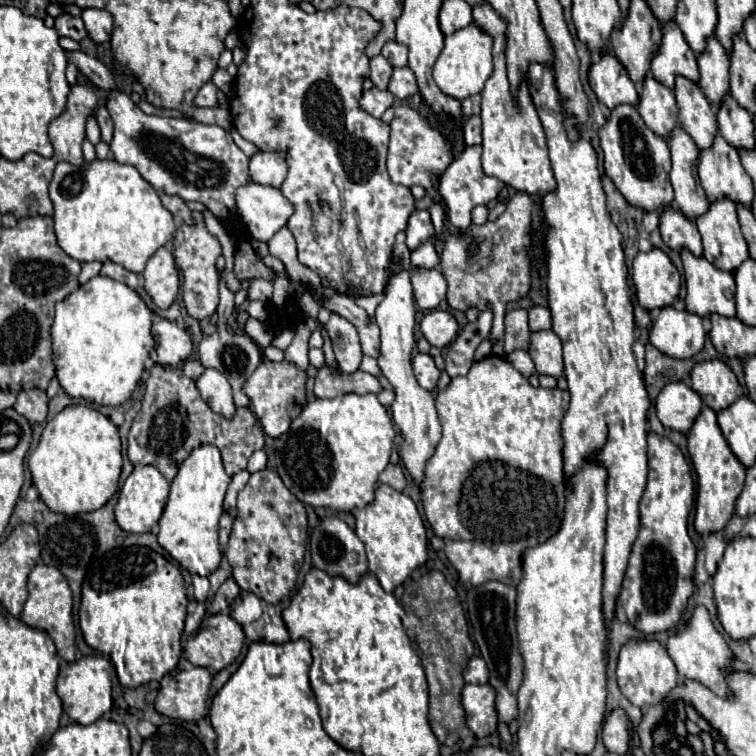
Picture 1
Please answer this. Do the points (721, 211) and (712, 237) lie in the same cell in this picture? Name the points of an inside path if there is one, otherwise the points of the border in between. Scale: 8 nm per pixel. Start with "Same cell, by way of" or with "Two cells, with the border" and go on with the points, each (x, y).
Same cell, by way of (709, 224)

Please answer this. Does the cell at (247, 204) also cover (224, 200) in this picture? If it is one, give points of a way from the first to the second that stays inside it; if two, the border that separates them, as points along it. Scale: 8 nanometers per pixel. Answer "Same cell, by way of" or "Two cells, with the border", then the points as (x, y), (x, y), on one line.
Two cells, with the border (247, 234), (245, 226), (237, 213), (235, 193), (249, 179)

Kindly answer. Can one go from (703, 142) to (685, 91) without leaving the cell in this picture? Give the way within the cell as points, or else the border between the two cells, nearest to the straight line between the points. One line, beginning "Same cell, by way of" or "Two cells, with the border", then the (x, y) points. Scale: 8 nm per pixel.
Same cell, by way of (692, 125)

